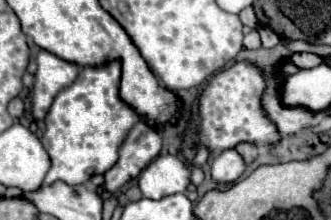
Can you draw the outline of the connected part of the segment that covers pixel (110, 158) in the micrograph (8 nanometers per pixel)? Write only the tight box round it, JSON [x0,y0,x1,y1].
[41,59,143,185]

